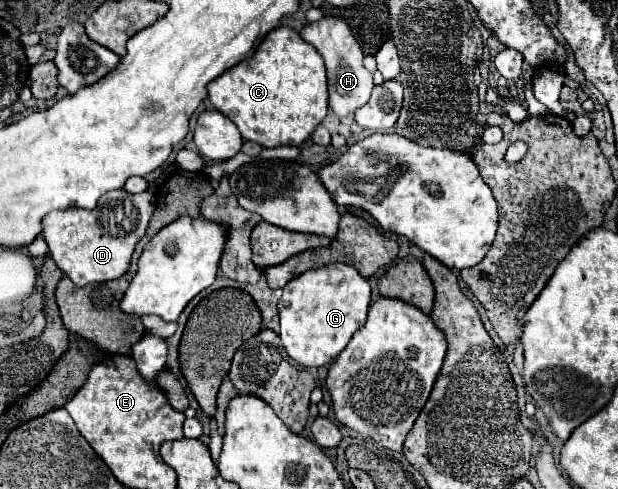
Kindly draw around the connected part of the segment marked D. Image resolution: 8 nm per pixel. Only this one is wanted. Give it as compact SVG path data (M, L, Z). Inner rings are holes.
M124 189L102 195L96 209L66 209L50 213L42 225L42 235L58 269L68 275L78 287L88 283L104 283L118 279L130 269L130 259L136 243L144 237L148 221L154 213L152 193L132 195Z

